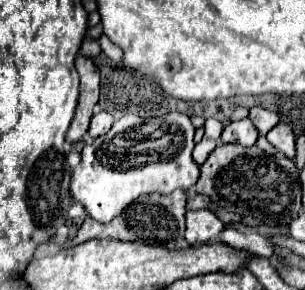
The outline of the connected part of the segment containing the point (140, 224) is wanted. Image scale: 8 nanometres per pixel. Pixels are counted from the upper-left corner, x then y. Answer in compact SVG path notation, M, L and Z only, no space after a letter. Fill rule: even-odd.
M174 191L170 195L142 195L136 199L136 203L128 205L122 215L112 219L110 223L98 223L92 217L86 217L82 227L78 229L76 243L90 241L94 237L112 237L118 241L136 241L136 243L148 243L148 245L162 245L174 249L178 241L184 239L184 209L186 205L186 193L184 191Z

